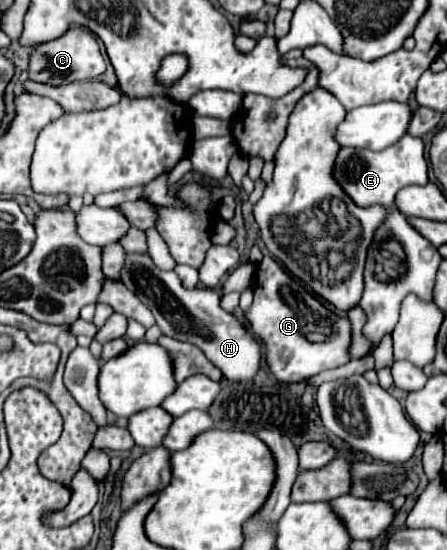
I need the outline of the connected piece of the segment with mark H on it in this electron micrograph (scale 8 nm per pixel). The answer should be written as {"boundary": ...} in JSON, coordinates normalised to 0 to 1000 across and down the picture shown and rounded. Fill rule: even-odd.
{"boundary":[[[280,458],[271,513],[342,567],[347,585],[369,611],[427,622],[450,633],[508,691],[535,695],[575,680],[579,658],[588,651],[584,625],[562,604],[553,604],[544,585],[490,556],[490,535],[481,527],[454,520],[414,527],[391,495],[360,491],[342,480],[333,458]]]}

